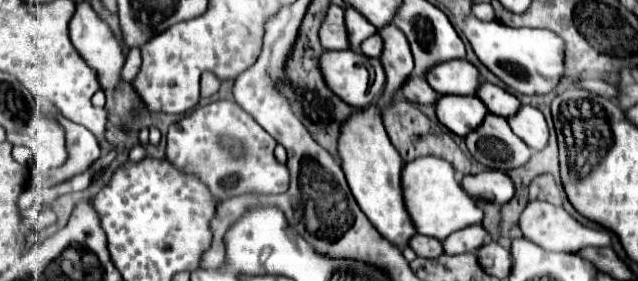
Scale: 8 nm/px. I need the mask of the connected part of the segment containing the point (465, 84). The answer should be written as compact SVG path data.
M468 60L442 62L442 66L434 66L434 70L426 72L426 82L438 94L474 96L480 80L480 72Z

